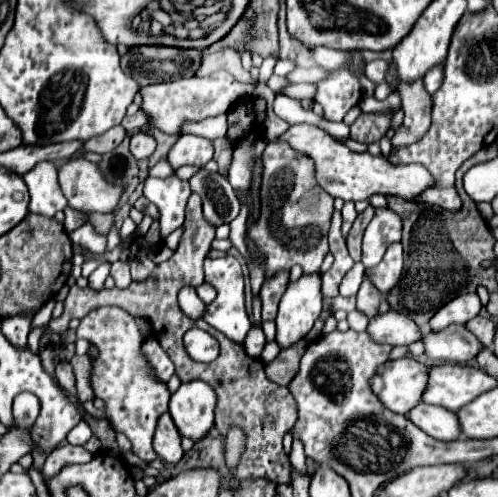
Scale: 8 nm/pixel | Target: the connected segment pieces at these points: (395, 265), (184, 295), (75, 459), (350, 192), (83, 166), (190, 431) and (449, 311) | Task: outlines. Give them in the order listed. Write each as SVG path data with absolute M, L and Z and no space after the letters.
M400 243L390 245L384 259L368 273L372 277L372 283L386 295L398 283L402 273L402 245Z
M184 287L179 291L178 304L182 312L192 319L202 319L202 313L206 313L206 305L196 295L194 287Z
M68 443L68 445L62 445L62 447L54 449L54 451L48 455L42 473L44 473L46 477L52 477L52 475L56 475L66 463L84 463L84 461L88 461L88 459L92 459L92 453L90 453L90 451L86 451L84 447L76 447L76 445L70 445L70 443Z
M292 125L286 133L278 137L280 141L286 141L290 147L294 147L298 153L310 157L316 167L316 181L318 185L330 193L332 197L342 197L344 201L360 201L368 199L372 193L382 195L398 195L408 201L416 199L426 187L432 185L432 175L418 163L410 165L390 165L390 161L382 155L370 155L370 153L356 153L344 147L340 141L336 141L326 131L314 127L314 125Z
M86 159L64 161L58 167L58 183L68 205L84 211L110 213L122 195L122 189L110 185L98 167Z
M202 381L182 383L170 397L170 415L180 437L188 437L194 443L202 441L214 427L214 405L216 397L210 385Z
M462 293L438 309L438 313L430 319L430 329L444 329L452 323L466 323L478 315L480 307L482 305L476 293Z

